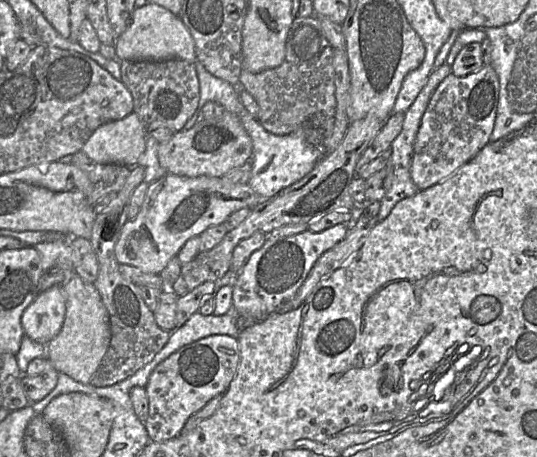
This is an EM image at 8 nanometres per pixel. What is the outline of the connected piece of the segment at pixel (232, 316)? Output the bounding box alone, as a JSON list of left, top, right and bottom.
[154,311,240,364]

